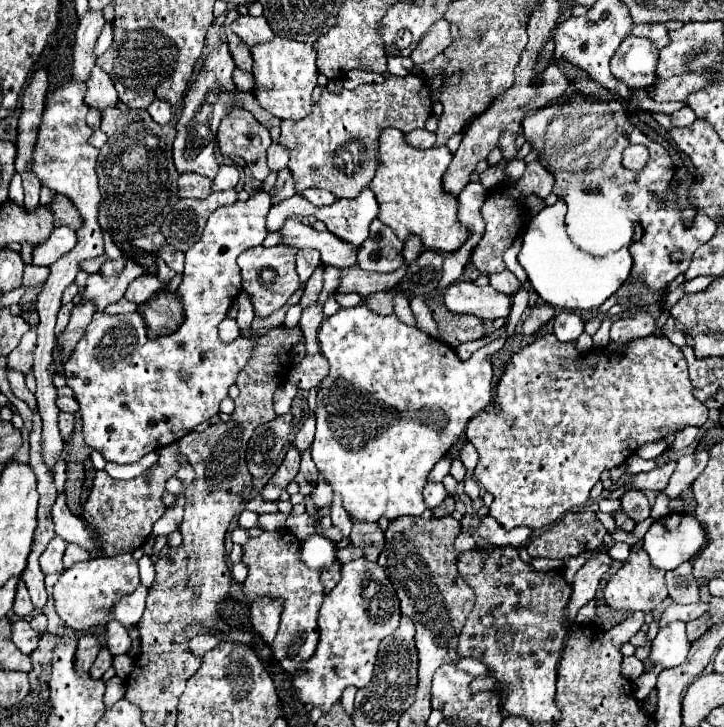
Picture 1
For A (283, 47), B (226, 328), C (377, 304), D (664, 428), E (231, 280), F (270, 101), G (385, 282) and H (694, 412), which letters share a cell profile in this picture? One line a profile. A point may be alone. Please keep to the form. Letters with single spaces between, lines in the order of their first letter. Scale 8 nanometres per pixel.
A F
B
C
D H
E
G

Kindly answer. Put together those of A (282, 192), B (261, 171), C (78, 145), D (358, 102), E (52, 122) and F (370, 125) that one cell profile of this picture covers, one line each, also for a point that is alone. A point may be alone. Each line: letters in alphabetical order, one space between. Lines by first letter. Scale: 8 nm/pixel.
A
B
C E
D F

